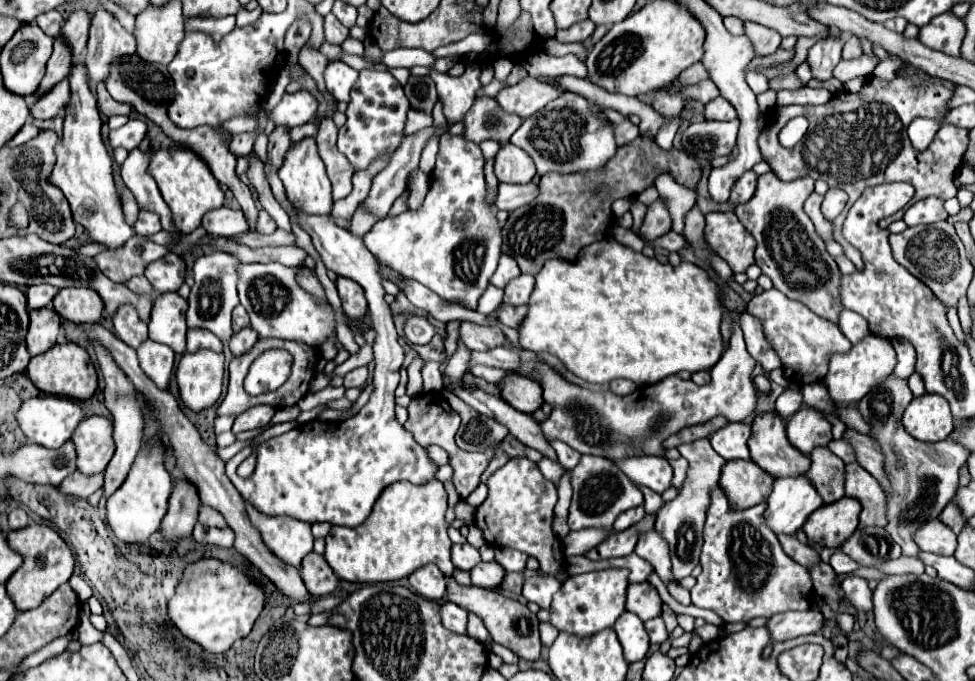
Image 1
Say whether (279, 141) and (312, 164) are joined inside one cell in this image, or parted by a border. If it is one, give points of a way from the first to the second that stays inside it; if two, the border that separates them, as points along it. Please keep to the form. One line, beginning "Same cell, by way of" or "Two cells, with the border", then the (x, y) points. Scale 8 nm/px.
Two cells, with the border (278, 172), (280, 171), (282, 164), (284, 163), (288, 150), (293, 146), (293, 143)

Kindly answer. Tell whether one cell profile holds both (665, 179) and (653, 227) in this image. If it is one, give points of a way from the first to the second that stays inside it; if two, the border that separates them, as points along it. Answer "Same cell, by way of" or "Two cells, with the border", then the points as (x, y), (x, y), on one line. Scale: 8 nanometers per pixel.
Two cells, with the border (660, 197), (665, 199), (668, 210), (670, 211), (670, 216), (673, 218), (672, 230)

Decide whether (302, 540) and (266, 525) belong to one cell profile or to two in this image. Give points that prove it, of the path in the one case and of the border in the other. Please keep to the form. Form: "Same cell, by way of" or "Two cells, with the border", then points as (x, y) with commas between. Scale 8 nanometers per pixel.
Same cell, by way of (284, 536)

